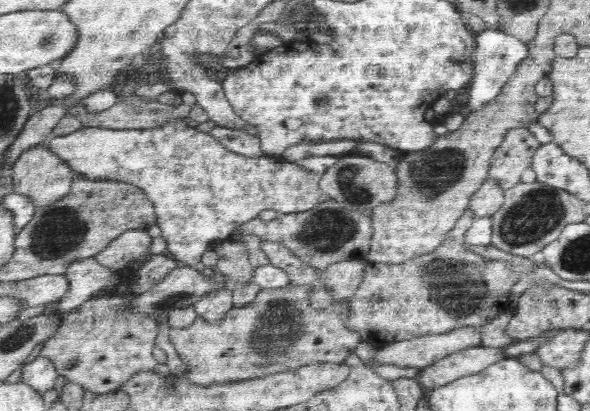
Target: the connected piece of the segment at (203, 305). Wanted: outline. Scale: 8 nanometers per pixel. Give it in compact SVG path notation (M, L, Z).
M232 287L205 293L193 305L198 318L212 325L219 325L226 313L233 308Z

